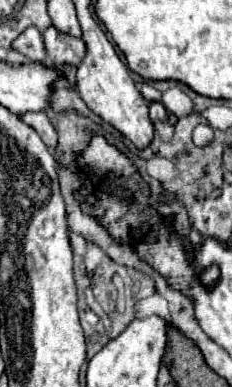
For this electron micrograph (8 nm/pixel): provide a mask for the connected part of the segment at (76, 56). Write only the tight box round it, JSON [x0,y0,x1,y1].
[44,27,86,84]

